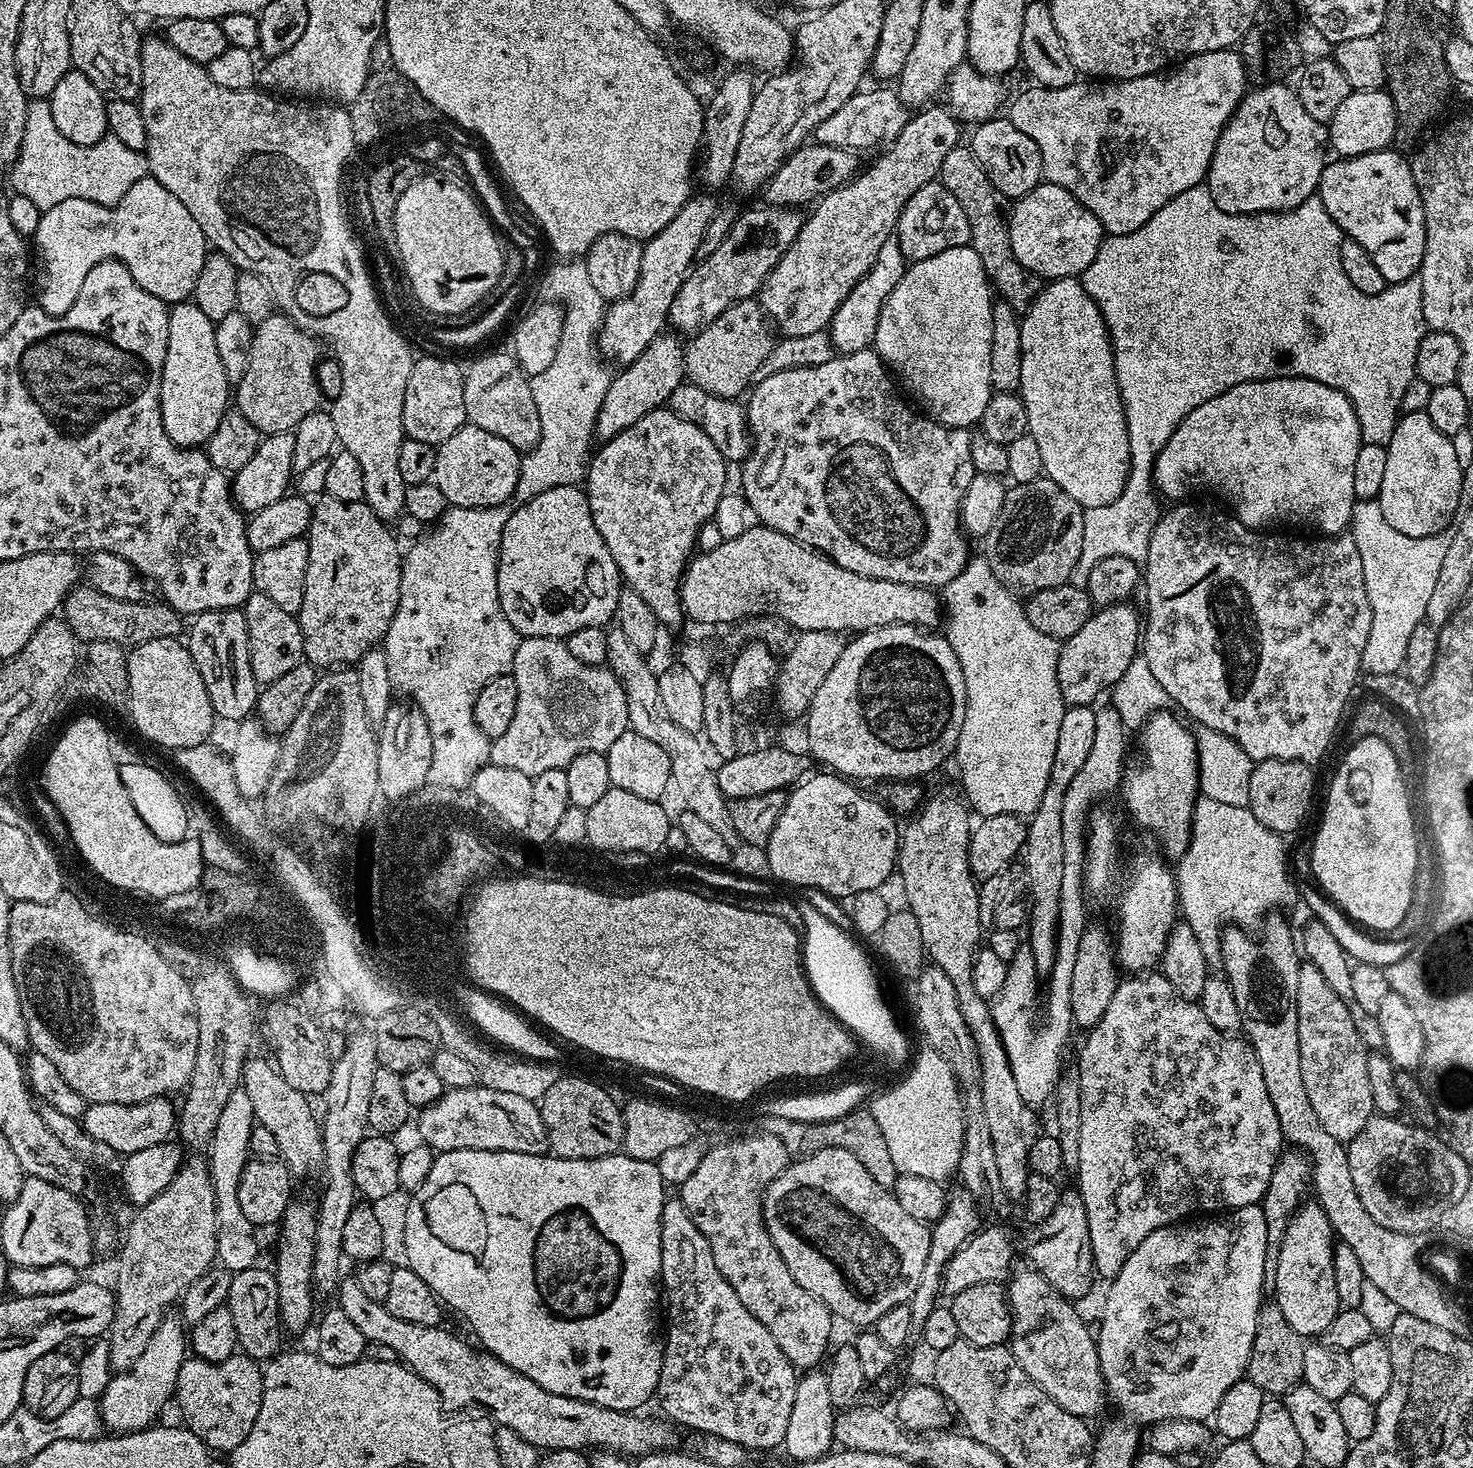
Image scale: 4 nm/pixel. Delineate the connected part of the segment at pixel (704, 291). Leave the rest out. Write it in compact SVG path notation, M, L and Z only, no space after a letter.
M768 206L759 207L752 208L749 212L741 211L732 223L732 229L726 234L722 246L718 246L714 254L703 257L684 277L684 284L668 311L667 323L671 327L673 324L677 333L701 332L734 301L755 297L774 266L778 266L782 254L786 254L794 238L798 238L805 217L799 216L795 207L789 206L779 211Z

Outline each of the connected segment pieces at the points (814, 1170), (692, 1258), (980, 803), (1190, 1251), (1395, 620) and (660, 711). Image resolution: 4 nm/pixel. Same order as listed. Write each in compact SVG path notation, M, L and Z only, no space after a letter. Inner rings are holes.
M818 1150L818 1154L793 1159L787 1170L778 1174L778 1178L774 1178L771 1186L764 1191L764 1225L782 1262L786 1262L786 1270L794 1274L794 1282L798 1282L802 1290L810 1290L810 1294L822 1301L837 1321L849 1320L852 1324L860 1324L856 1326L875 1325L876 1320L886 1314L886 1310L905 1303L906 1294L911 1294L918 1286L918 1278L922 1278L922 1266L926 1266L926 1254L930 1254L932 1233L929 1225L918 1218L910 1218L910 1214L906 1214L906 1210L902 1210L902 1205L896 1201L895 1195L889 1189L878 1186L878 1182L874 1182L874 1178L870 1178L870 1173L863 1168L862 1162L858 1162L858 1158L846 1150Z
M679 1198L665 1199L660 1219L662 1234L662 1262L660 1279L662 1296L668 1299L668 1337L663 1337L664 1361L658 1378L655 1399L660 1400L660 1408L673 1425L681 1429L693 1428L705 1432L708 1438L726 1438L741 1444L746 1450L752 1448L777 1448L786 1438L793 1403L797 1369L782 1354L778 1342L770 1335L770 1330L742 1306L734 1286L722 1278L718 1266L714 1266L714 1254L710 1242L694 1226L694 1218L686 1210Z
M969 559L962 574L958 574L954 582L944 585L942 600L946 605L946 638L962 666L962 678L966 678L966 718L954 753L956 772L964 787L963 795L971 811L980 812L981 817L994 814L1031 817L1050 782L1054 754L1058 750L1058 734L1066 711L1058 686L1060 644L1042 630L1030 626L1024 604L998 582L987 559Z
M1251 1204L1231 1210L1221 1211L1211 1218L1196 1218L1191 1222L1177 1222L1168 1224L1165 1228L1154 1230L1150 1238L1145 1238L1126 1258L1122 1270L1107 1285L1108 1293L1104 1296L1104 1313L1100 1316L1100 1332L1095 1333L1096 1349L1098 1350L1098 1362L1102 1370L1102 1378L1107 1395L1125 1412L1133 1416L1143 1426L1160 1424L1164 1420L1174 1418L1190 1418L1191 1420L1207 1421L1215 1417L1218 1410L1218 1402L1222 1402L1222 1394L1234 1386L1245 1375L1245 1368L1250 1358L1251 1343L1254 1342L1256 1323L1263 1294L1263 1270L1265 1269L1265 1257L1267 1248L1266 1216L1260 1204Z
M1379 499L1357 500L1352 511L1350 535L1358 546L1358 554L1362 554L1362 570L1366 582L1366 594L1370 598L1372 622L1370 638L1366 640L1366 650L1362 650L1361 669L1368 676L1374 674L1394 674L1403 669L1404 659L1409 659L1410 636L1419 624L1425 623L1427 607L1433 597L1434 588L1438 586L1438 576L1442 574L1442 562L1446 558L1447 543L1443 535L1426 538L1410 538L1406 534L1394 530L1382 514Z
M618 626L609 627L607 634L606 664L619 676L620 685L624 688L629 729L642 734L642 738L650 738L650 742L655 742L658 746L662 746L662 750L666 750L666 758L670 758L671 787L674 792L676 788L687 811L705 820L712 829L718 830L718 834L722 834L722 838L726 838L726 842L732 848L731 867L742 876L767 877L769 875L767 851L761 845L743 843L734 830L730 804L720 792L714 764L708 761L710 752L705 741L697 733L682 730L682 726L677 726L670 719L670 714L666 714L666 706L662 706L662 698L658 694L657 673L648 669L648 664L644 661L647 660L645 653L634 650L630 638L626 638L626 634L622 634Z

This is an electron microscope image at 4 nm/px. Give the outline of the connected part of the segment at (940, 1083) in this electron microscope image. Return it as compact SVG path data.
M923 1051L915 1053L904 1076L908 1077L876 1101L873 1099L870 1110L878 1126L882 1126L882 1138L886 1138L897 1173L944 1182L951 1172L953 1175L959 1169L966 1116L962 1111L962 1092L952 1068L937 1052Z

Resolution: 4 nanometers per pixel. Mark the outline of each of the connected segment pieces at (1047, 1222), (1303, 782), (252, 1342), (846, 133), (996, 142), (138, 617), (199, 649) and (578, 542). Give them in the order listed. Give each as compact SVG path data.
M1061 1191L1060 1204L1054 1206L1054 1212L1044 1220L1033 1223L1031 1227L1032 1229L1024 1236L1027 1263L1041 1272L1046 1282L1050 1282L1054 1290L1058 1290L1058 1294L1062 1294L1067 1300L1080 1302L1080 1299L1092 1288L1094 1269L1088 1219L1079 1191Z
M1261 760L1253 767L1250 774L1250 802L1254 818L1262 822L1270 831L1277 834L1296 832L1304 824L1304 819L1312 812L1312 799L1316 796L1316 776L1312 773L1313 765L1302 760Z
M261 1266L231 1273L229 1294L226 1306L230 1310L230 1318L234 1318L236 1343L242 1349L243 1355L257 1362L267 1362L281 1351L280 1318L278 1315L276 1277Z
M888 86L855 92L837 112L830 114L814 129L814 140L818 144L829 144L835 148L851 148L853 152L863 153L863 148L876 148L895 140L910 119L910 112L897 93Z
M993 118L975 125L976 133L972 136L970 147L974 158L986 170L990 182L1009 201L1015 202L1020 197L1034 190L1044 180L1042 154L1038 150L1038 142L1030 138L1030 134L1022 134L1018 126L1014 126L1007 118Z
M77 586L64 597L62 619L70 626L70 630L80 642L97 640L135 646L142 642L150 642L154 638L179 637L180 623L182 623L180 613L163 602L148 603L144 600L128 601L122 598L110 598L94 587Z
M238 608L201 612L191 621L186 647L206 682L206 694L210 694L210 706L221 721L247 720L253 715L258 695L254 670L250 666L250 646L246 634L246 618Z
M567 484L546 490L512 508L502 530L498 562L498 598L510 626L521 637L551 636L566 638L586 626L604 628L616 615L622 591L620 571L594 526L590 502L585 489Z

